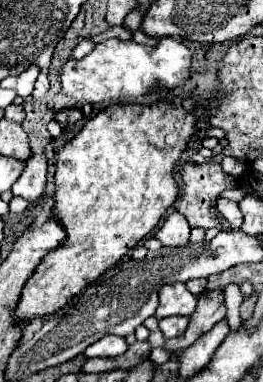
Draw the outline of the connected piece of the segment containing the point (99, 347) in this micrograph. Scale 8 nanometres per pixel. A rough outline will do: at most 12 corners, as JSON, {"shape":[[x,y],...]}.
{"shape":[[106,335],[86,347],[86,357],[118,357],[126,353],[124,337]]}

